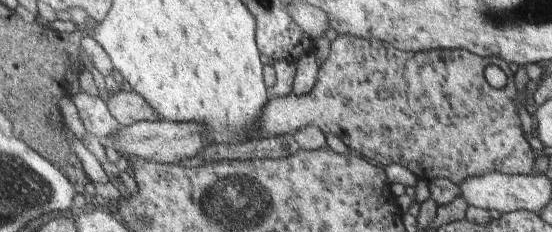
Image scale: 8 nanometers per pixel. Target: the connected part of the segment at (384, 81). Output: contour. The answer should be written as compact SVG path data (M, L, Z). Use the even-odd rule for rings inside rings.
M341 35L337 36L331 42L331 48L328 58L318 64L318 81L311 92L304 95L296 95L291 93L284 97L271 97L266 104L260 116L259 137L281 136L281 134L294 135L296 132L302 131L307 127L317 127L326 134L339 137L348 146L349 150L360 152L363 156L367 156L367 160L374 160L375 165L385 164L402 164L411 169L419 179L427 182L435 180L435 178L445 177L456 185L461 185L463 181L470 177L480 177L487 173L500 172L506 175L530 175L535 166L535 152L531 150L529 142L527 142L526 134L521 128L521 114L517 112L517 88L515 88L515 73L511 70L509 63L501 57L482 57L467 49L431 49L428 51L407 52L402 48L397 48L396 43L388 43L375 37L358 37L357 35ZM489 64L498 65L507 75L507 84L496 89L487 82L485 78L485 68Z

